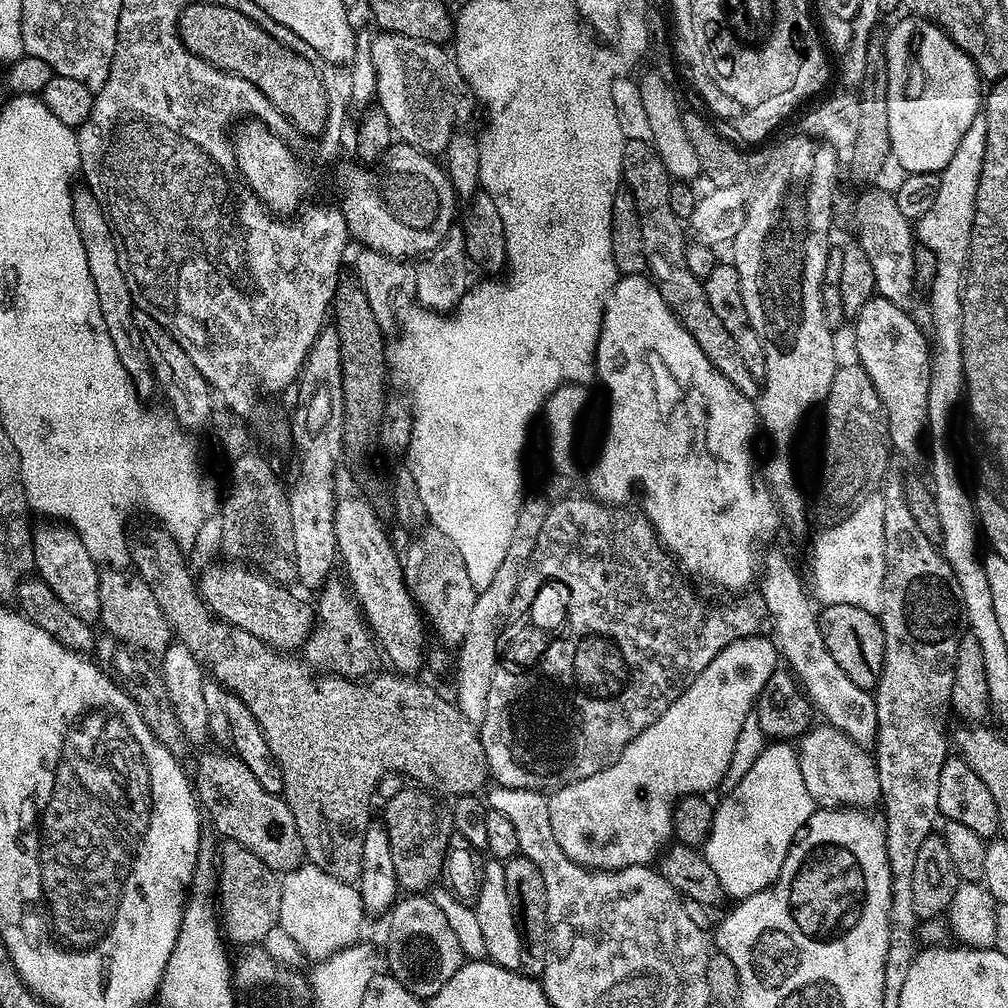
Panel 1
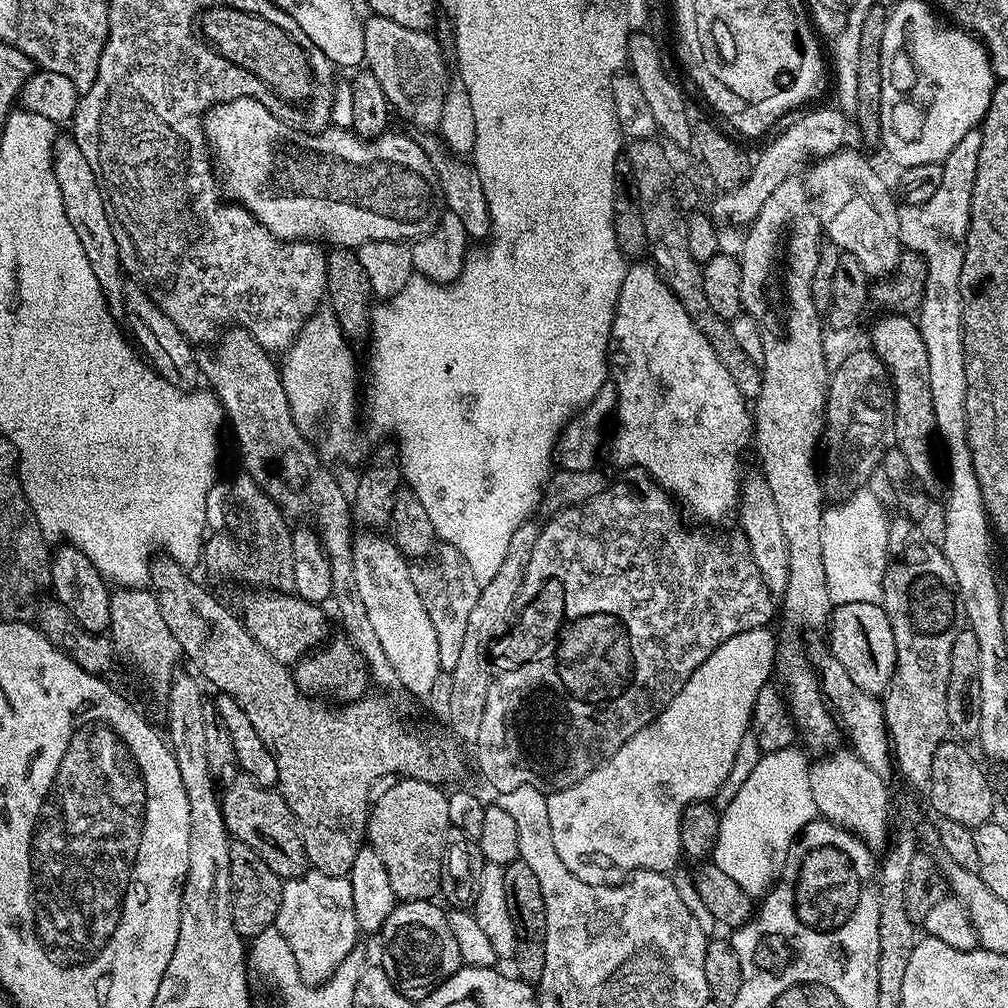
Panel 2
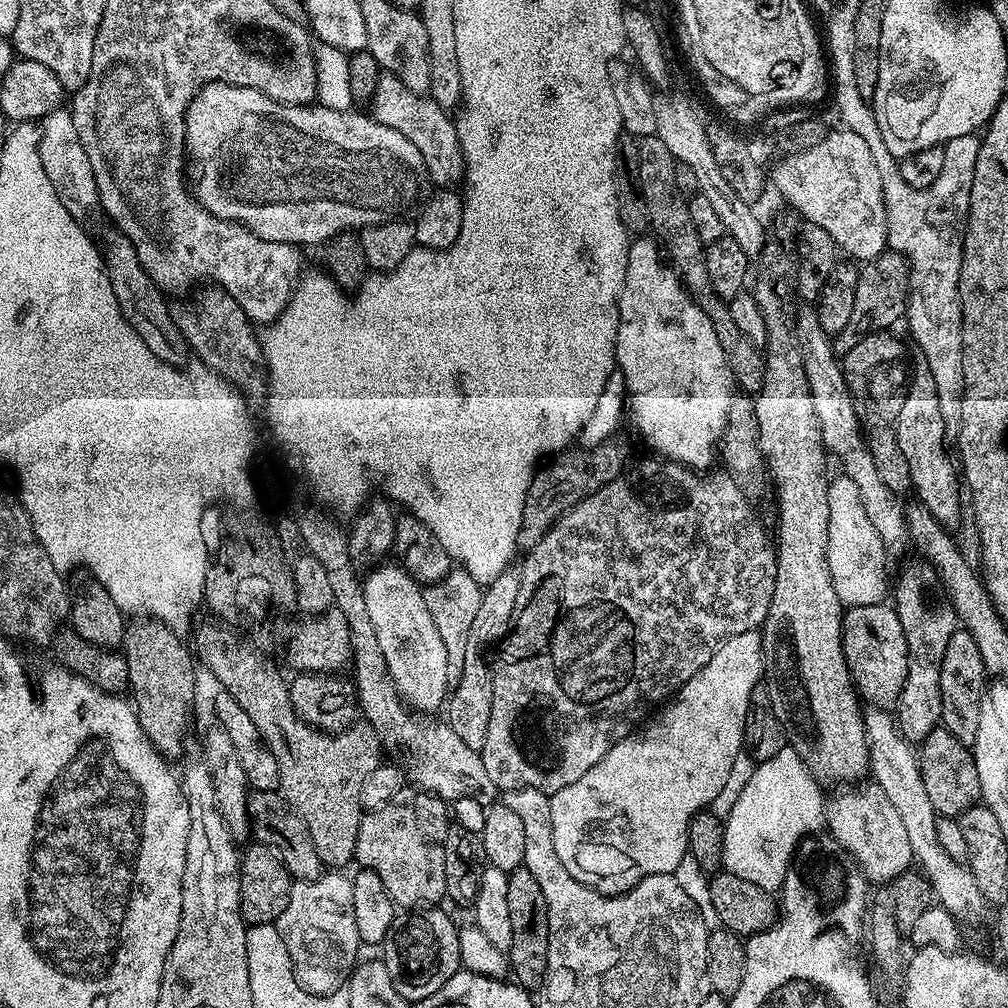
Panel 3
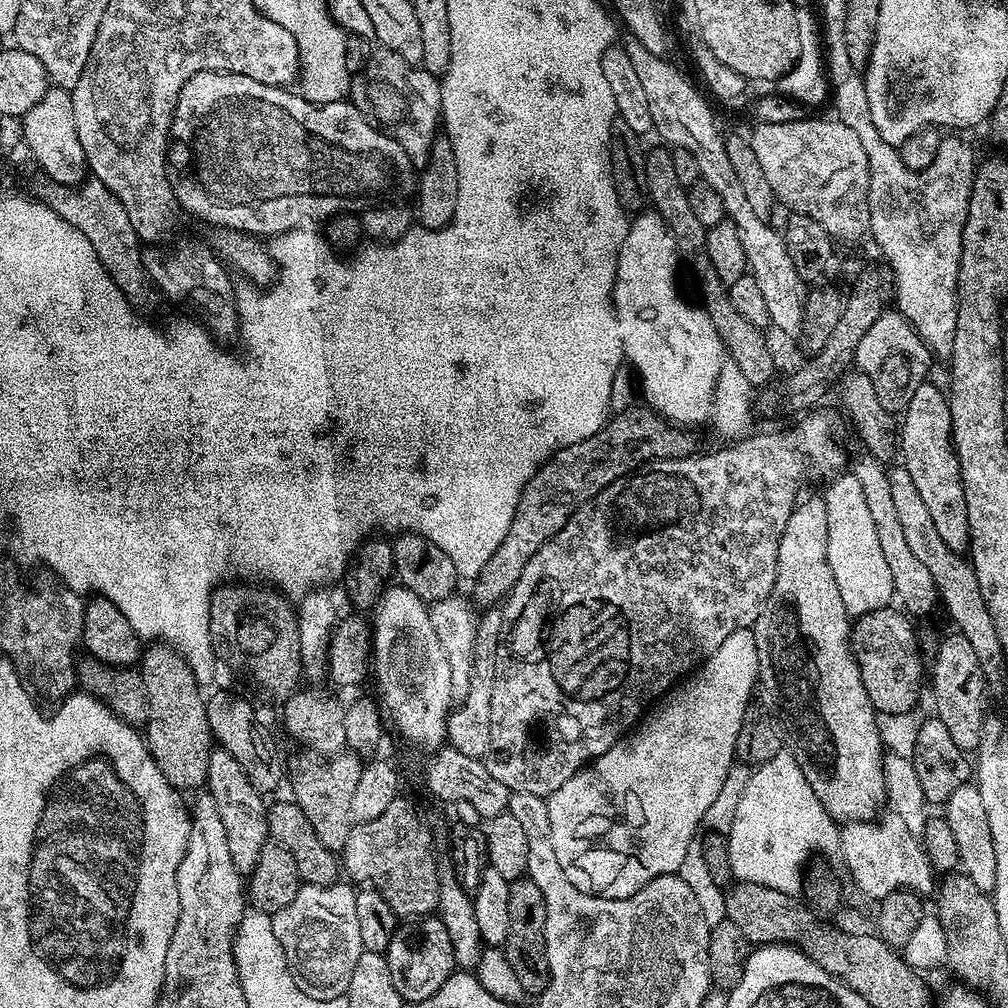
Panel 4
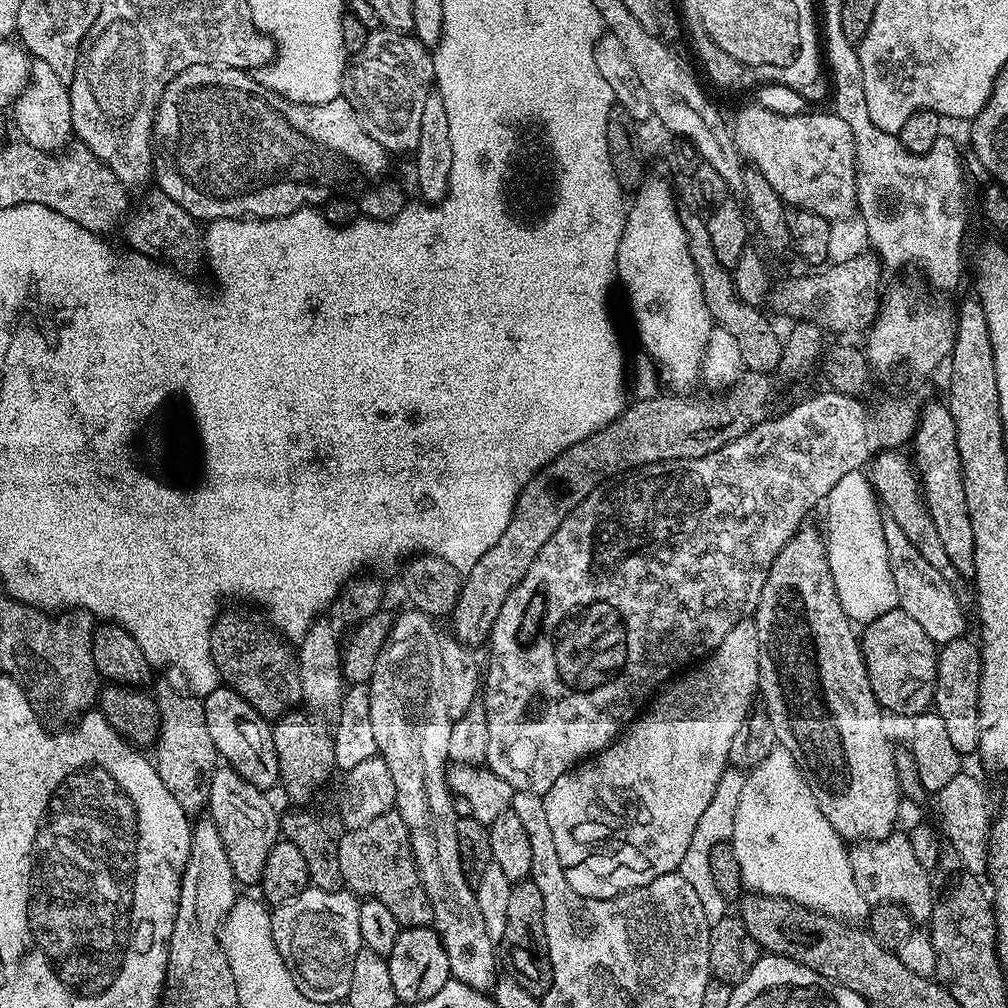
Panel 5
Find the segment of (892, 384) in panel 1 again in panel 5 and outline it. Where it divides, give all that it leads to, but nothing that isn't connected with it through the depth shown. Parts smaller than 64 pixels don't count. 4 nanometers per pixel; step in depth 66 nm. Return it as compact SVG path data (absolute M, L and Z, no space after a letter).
M925 403L921 407L910 452L914 457L914 471L919 479L923 504L938 530L947 557L960 578L974 577L974 530L970 527L970 510L966 510L966 486L962 478L962 462L958 458L958 434L947 403Z

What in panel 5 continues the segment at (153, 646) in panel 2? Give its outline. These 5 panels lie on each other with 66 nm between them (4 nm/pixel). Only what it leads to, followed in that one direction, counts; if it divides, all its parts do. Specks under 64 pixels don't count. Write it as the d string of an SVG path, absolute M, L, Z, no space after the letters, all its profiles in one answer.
M164 680L154 691L156 709L160 711L160 732L154 745L154 763L156 772L162 778L162 786L174 794L178 806L182 806L182 810L189 814L203 813L208 806L210 778L218 766L218 757L210 730L206 727L203 699L180 688Z

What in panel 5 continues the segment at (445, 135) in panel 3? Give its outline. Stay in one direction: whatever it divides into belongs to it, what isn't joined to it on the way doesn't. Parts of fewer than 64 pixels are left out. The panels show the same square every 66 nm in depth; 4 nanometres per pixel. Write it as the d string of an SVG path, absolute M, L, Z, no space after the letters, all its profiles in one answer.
M377 26L369 31L366 46L362 46L362 50L351 53L350 59L344 66L342 98L350 102L350 106L354 106L354 114L358 114L366 134L370 134L370 138L374 138L374 142L381 144L389 154L415 153L418 146L418 130L422 130L422 106L429 92L433 91L436 78L436 69L432 67L429 49L425 48L415 35Z

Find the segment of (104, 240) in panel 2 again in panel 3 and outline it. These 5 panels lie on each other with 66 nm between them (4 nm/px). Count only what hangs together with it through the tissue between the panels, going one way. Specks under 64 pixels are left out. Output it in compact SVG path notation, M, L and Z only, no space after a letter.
M61 106L46 114L38 124L38 147L42 158L42 170L54 186L54 194L66 206L66 210L77 222L84 222L100 208L100 191L94 182L94 169L90 167L90 157L82 150L82 138L78 138L78 129L67 107Z

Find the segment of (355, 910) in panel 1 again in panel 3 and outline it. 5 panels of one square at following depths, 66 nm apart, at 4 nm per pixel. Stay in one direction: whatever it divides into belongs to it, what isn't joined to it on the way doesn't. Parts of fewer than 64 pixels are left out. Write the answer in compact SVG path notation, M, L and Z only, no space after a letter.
M332 870L316 880L293 883L286 910L282 910L274 925L282 934L282 942L286 942L286 954L290 954L296 980L315 996L341 991L362 951L358 926L354 926L352 881L347 875L340 875L344 874Z

